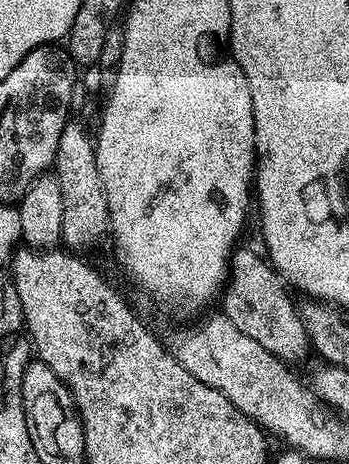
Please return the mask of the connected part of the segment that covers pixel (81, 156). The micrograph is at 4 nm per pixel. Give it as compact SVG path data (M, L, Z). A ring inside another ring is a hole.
M67 120L64 131L60 131L60 143L56 147L52 172L60 183L60 196L64 199L61 244L67 250L82 251L78 249L86 249L96 244L98 237L107 236L110 216L104 183L100 183L100 171L96 167L95 140L91 130L89 133L80 122L74 120Z

